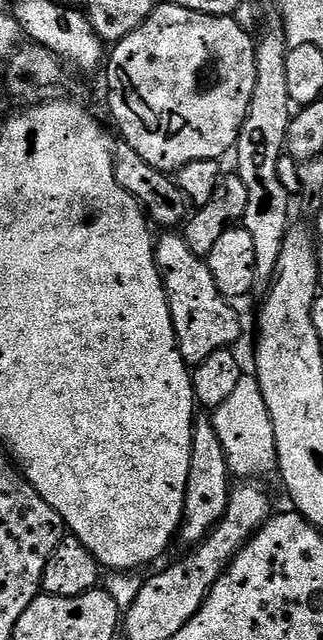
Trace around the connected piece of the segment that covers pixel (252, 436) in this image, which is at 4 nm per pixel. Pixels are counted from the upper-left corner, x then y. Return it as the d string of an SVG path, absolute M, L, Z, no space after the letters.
M244 375L241 383L237 383L233 395L229 395L221 407L213 410L211 422L217 431L217 439L221 439L221 447L225 447L227 466L236 478L255 479L251 477L267 477L276 472L277 443L273 435L273 423L269 419L269 407L265 407L265 395L261 395L258 377Z

